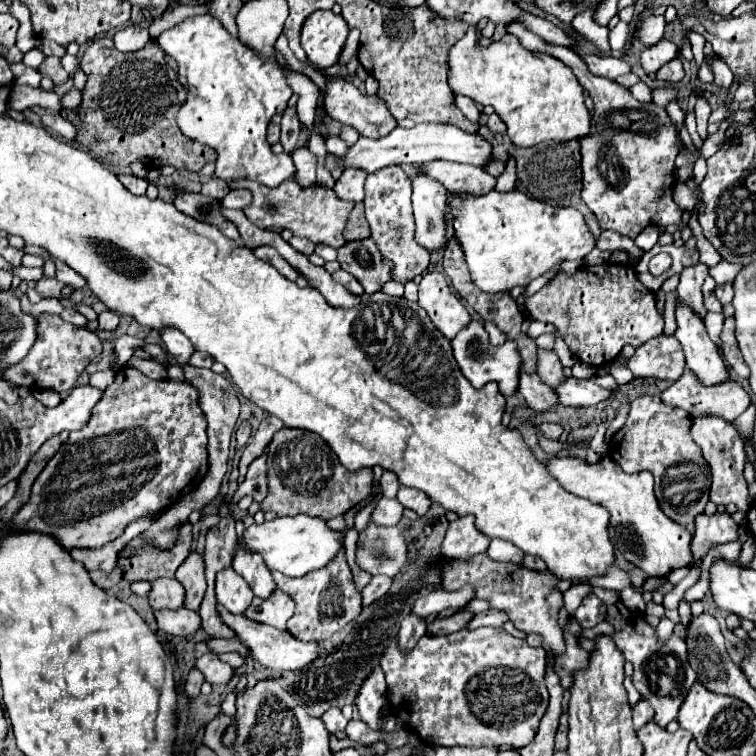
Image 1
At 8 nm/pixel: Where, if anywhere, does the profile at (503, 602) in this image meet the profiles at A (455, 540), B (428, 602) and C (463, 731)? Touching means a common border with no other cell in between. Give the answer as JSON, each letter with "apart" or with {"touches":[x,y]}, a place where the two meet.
{"A":{"touches":[463,560]},"B":{"touches":[457,589]},"C":{"touches":[546,651]}}

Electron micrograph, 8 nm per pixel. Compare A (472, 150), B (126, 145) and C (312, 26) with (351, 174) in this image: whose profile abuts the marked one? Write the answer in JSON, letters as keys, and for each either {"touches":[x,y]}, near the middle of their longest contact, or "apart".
{"A":{"touches":[357,168]},"B":"apart","C":"apart"}

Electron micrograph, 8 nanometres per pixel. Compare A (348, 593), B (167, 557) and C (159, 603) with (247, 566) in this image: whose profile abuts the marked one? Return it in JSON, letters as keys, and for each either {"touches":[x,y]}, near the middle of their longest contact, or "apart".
{"A":{"touches":[273,579]},"B":"apart","C":"apart"}

